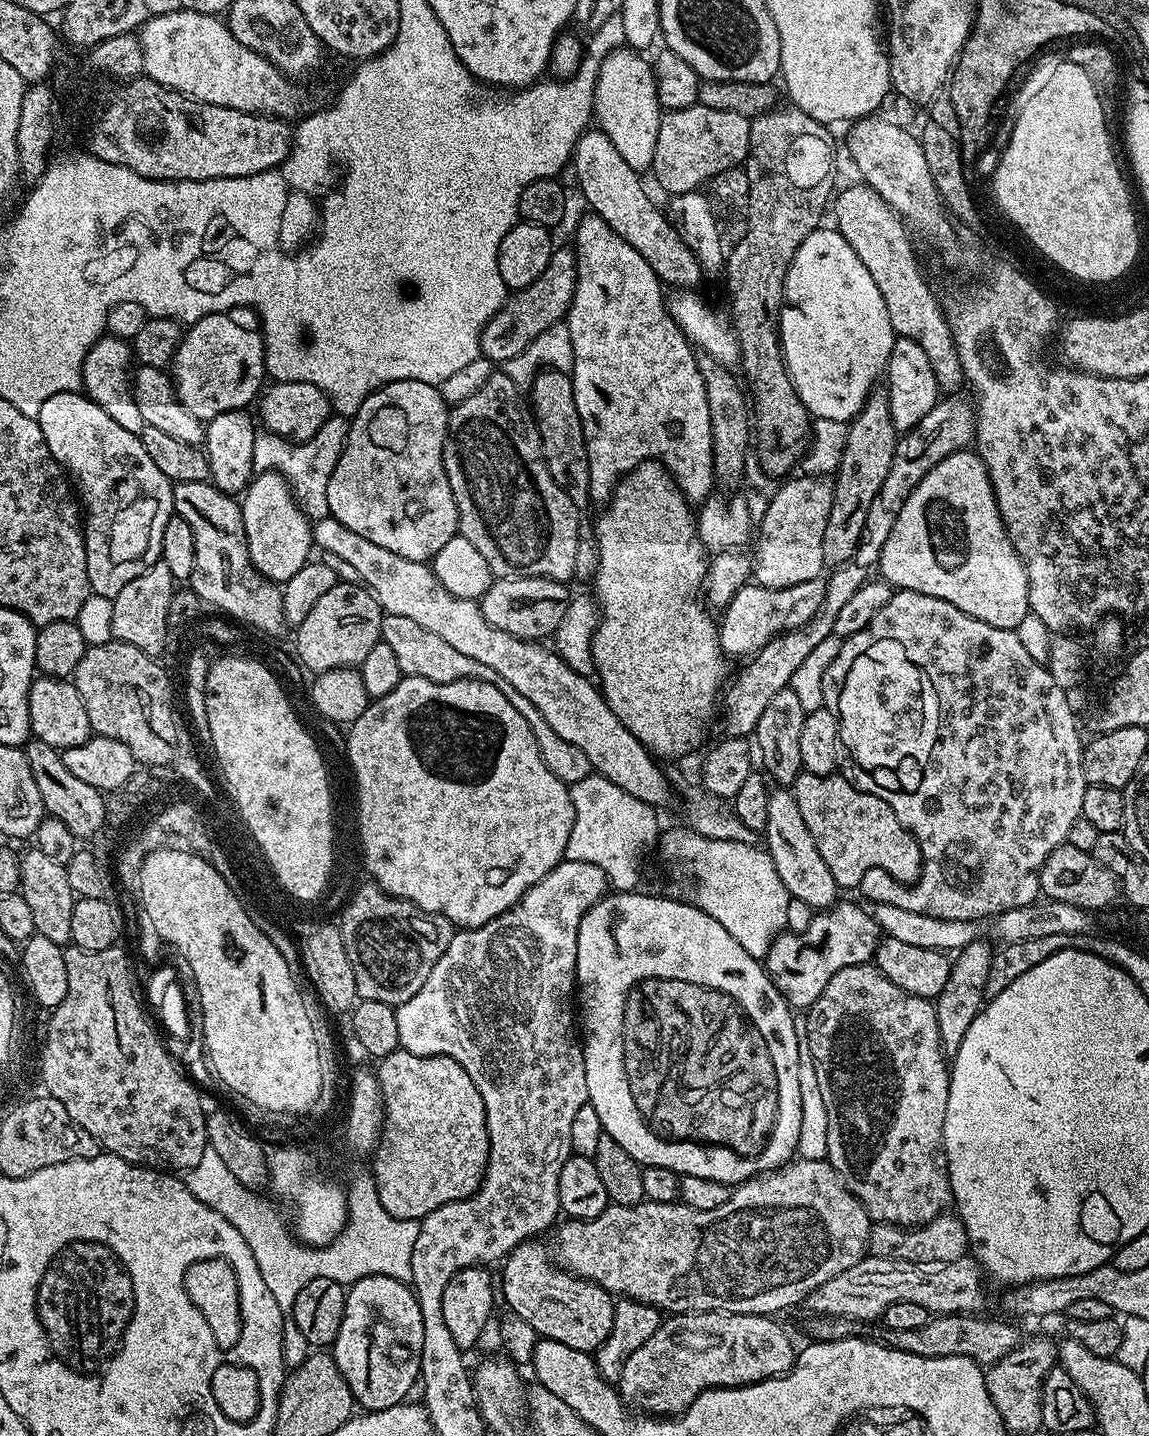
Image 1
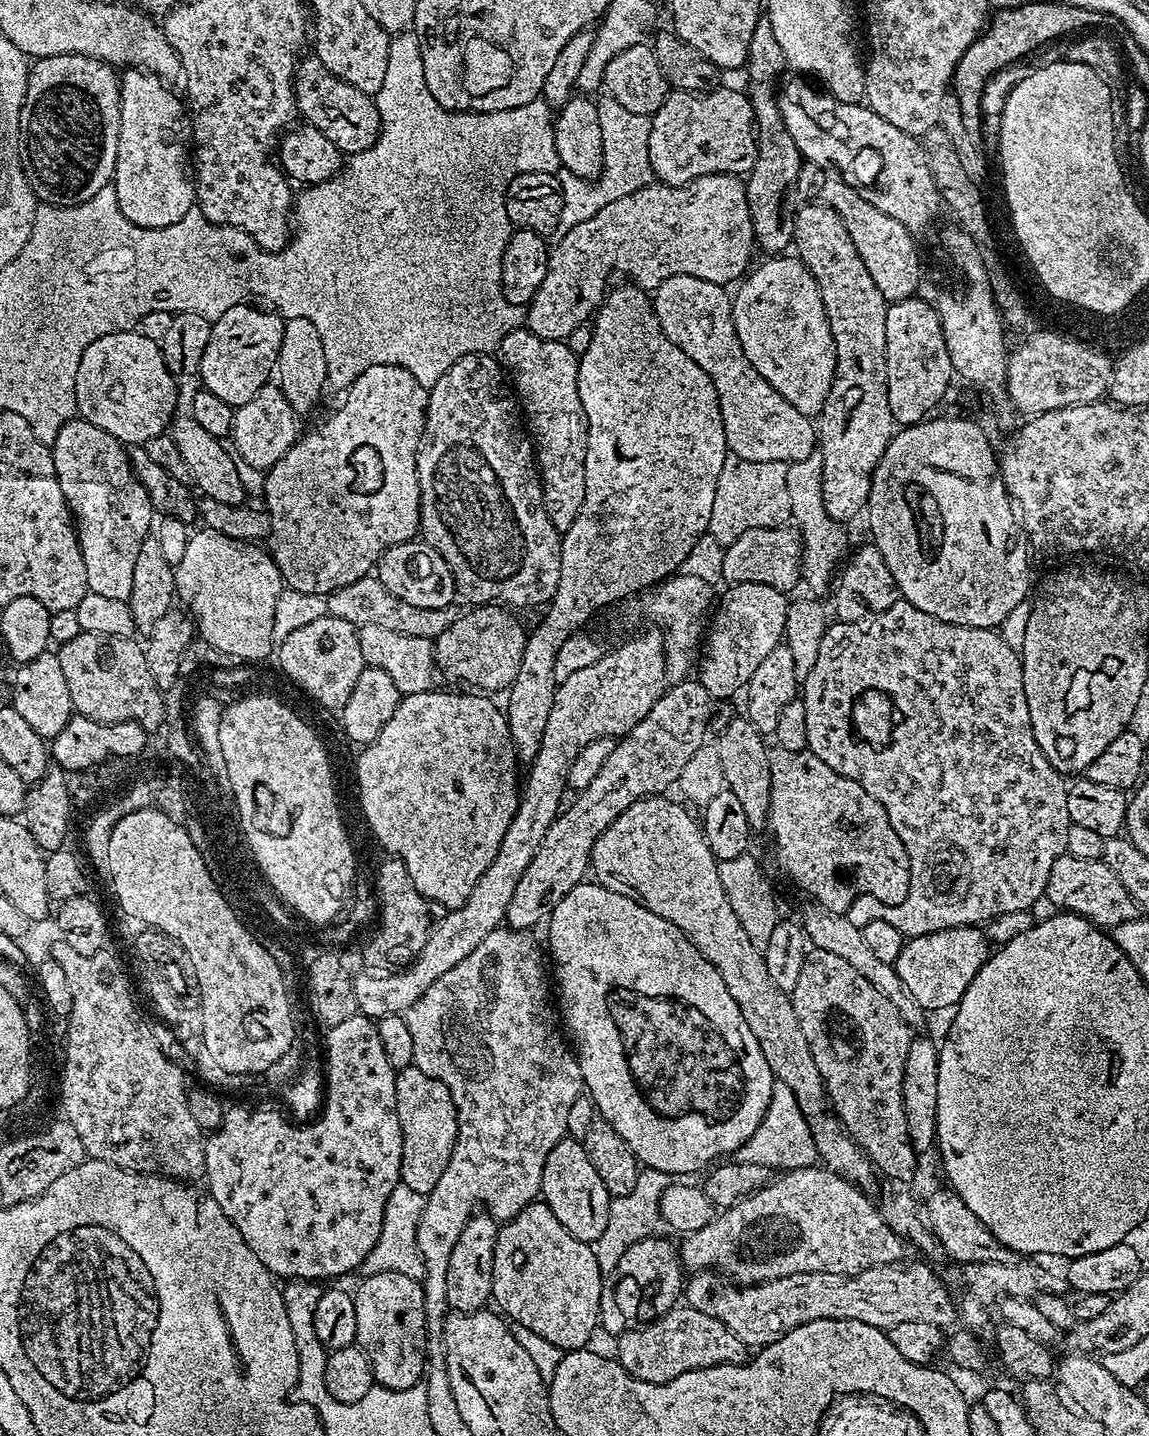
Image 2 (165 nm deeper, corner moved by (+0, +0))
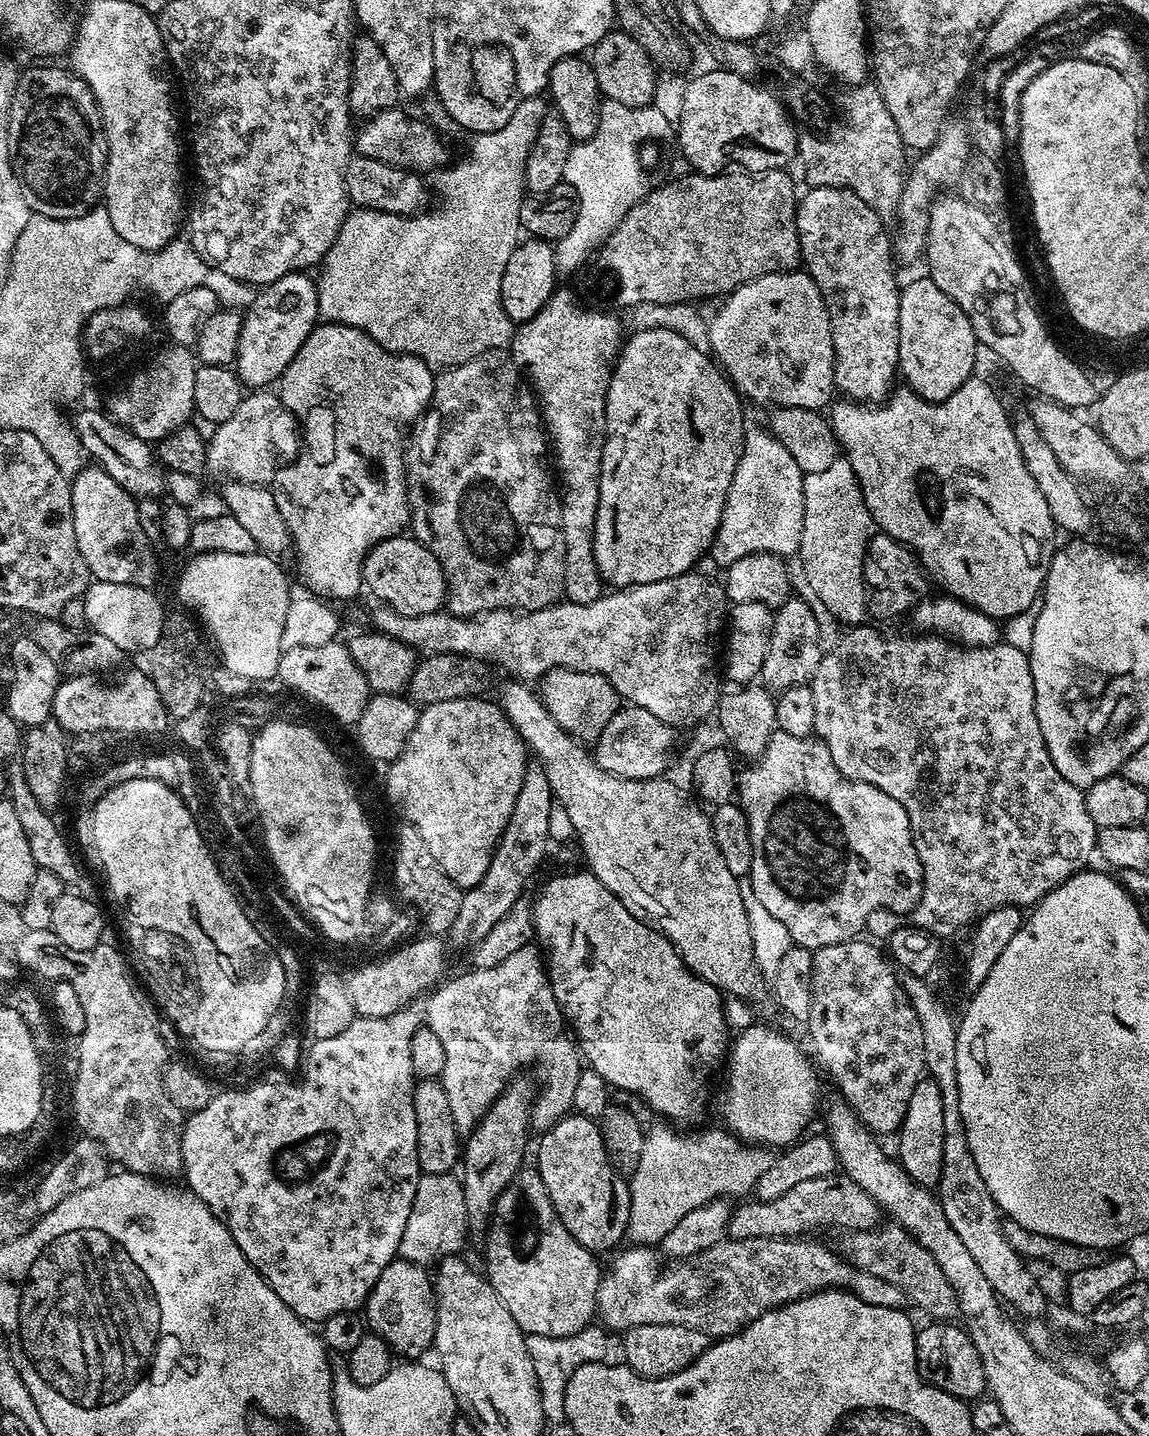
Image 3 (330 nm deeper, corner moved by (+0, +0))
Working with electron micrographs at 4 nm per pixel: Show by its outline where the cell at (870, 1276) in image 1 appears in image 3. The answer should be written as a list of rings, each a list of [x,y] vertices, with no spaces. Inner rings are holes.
[[[725,1238],[691,1259],[680,1258],[669,1263],[672,1265],[661,1276],[661,1257],[655,1247],[628,1246],[601,1275],[596,1299],[599,1323],[616,1334],[634,1326],[673,1324],[697,1328],[709,1338],[723,1338],[739,1332],[772,1308],[825,1290],[852,1292],[862,1302],[879,1308],[900,1308],[905,1303],[906,1297],[898,1286],[860,1271],[847,1259],[836,1257],[830,1249],[819,1248],[810,1241],[808,1238]],[[692,1264],[704,1268],[700,1284],[708,1292],[696,1292],[692,1296]]]

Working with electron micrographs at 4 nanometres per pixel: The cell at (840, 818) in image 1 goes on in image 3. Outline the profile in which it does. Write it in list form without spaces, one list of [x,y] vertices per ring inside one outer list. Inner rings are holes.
[[[775,731],[766,746],[763,756],[759,757],[748,769],[741,771],[738,776],[738,803],[746,814],[750,826],[750,838],[754,850],[754,862],[750,879],[754,886],[754,895],[760,899],[762,906],[786,926],[793,945],[815,950],[822,946],[834,946],[847,940],[855,940],[861,935],[860,932],[868,924],[868,919],[875,912],[885,908],[888,912],[904,912],[911,914],[918,906],[922,898],[922,886],[924,885],[924,871],[922,862],[918,858],[916,849],[916,838],[912,835],[910,818],[902,806],[902,802],[894,802],[890,794],[878,790],[878,786],[867,784],[861,780],[852,780],[838,766],[834,766],[834,758],[830,758],[830,750],[825,746],[823,740],[815,735],[794,738],[794,734],[786,734],[782,731]]]

